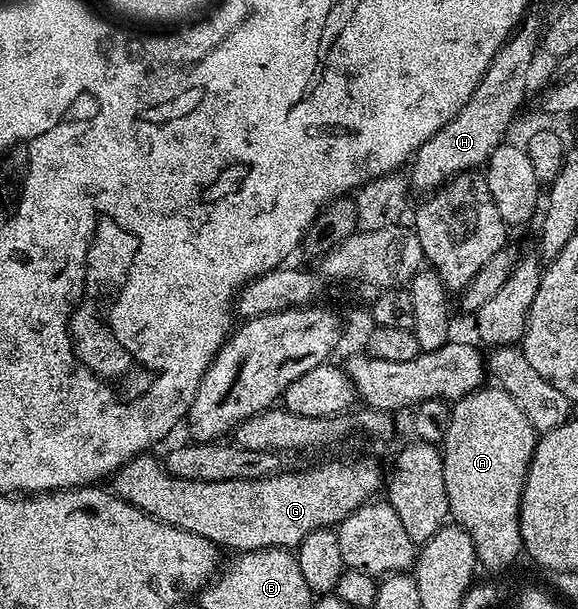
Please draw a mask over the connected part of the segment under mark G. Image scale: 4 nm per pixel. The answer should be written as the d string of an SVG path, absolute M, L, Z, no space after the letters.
M153 454L134 456L116 473L116 495L141 512L162 520L176 528L199 534L222 549L234 548L234 553L258 552L264 548L296 549L305 536L320 528L330 528L346 520L359 506L370 503L377 491L383 488L383 472L373 460L357 460L354 464L321 464L306 472L278 470L271 476L258 480L228 480L227 482L191 482L187 478L172 476L166 472L162 461Z

